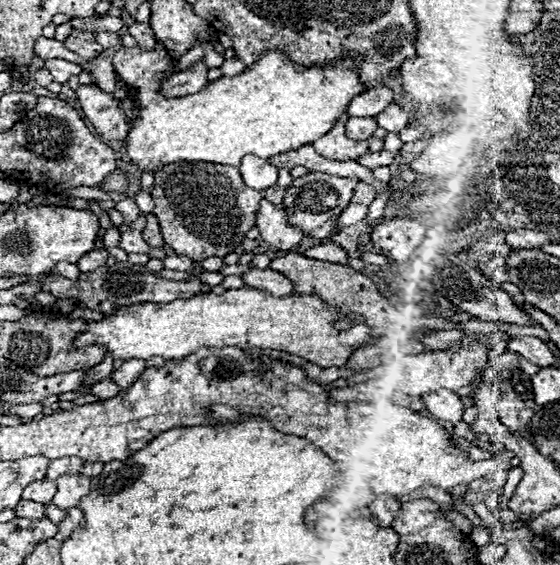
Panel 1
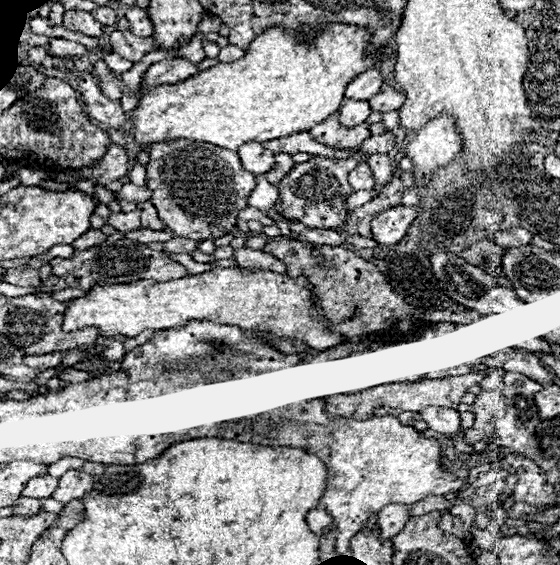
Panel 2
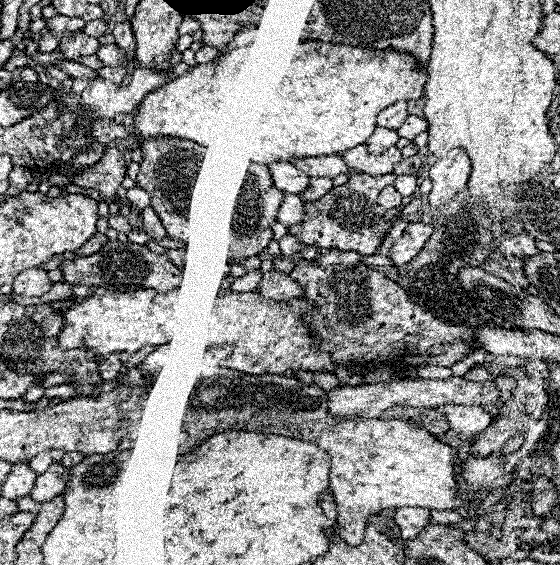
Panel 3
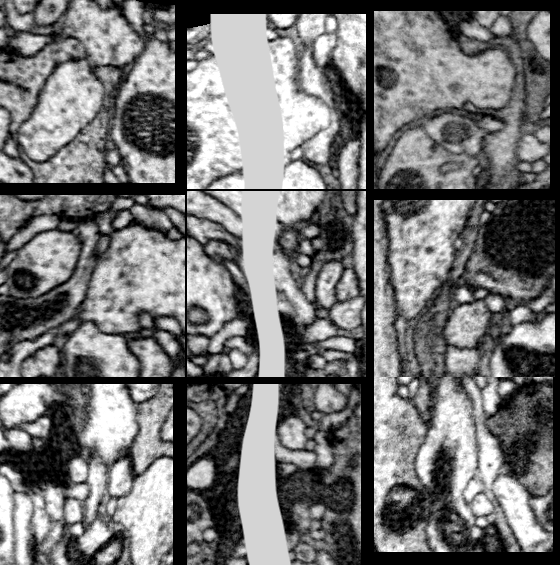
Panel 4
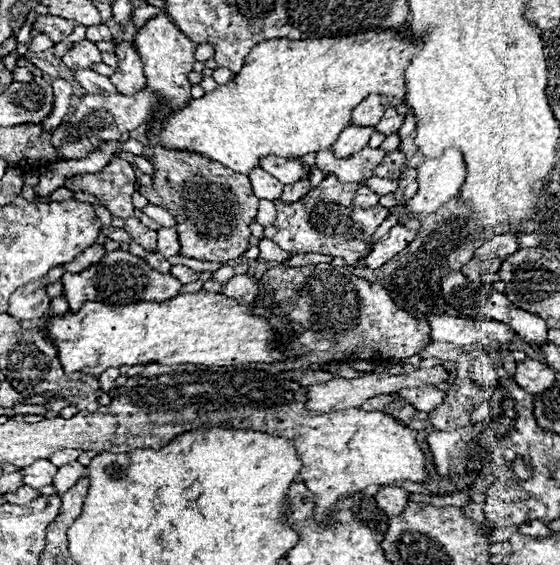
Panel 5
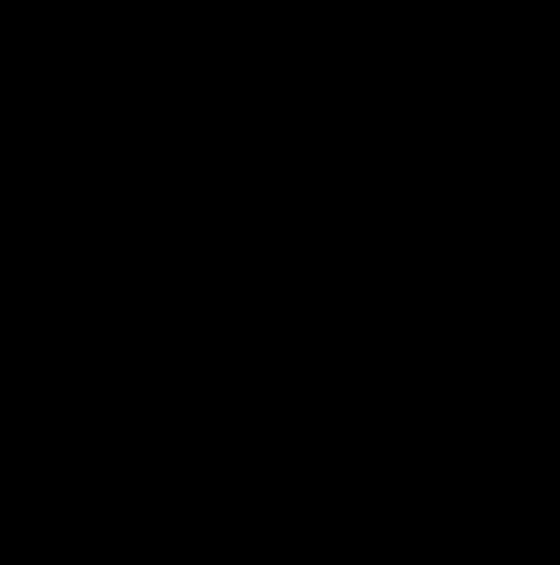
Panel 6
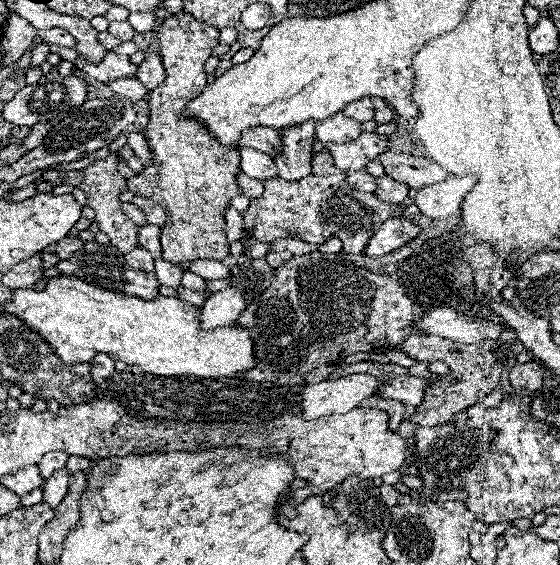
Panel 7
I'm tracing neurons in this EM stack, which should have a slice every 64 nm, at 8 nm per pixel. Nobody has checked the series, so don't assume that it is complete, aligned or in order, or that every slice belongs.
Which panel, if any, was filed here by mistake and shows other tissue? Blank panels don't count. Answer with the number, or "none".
4

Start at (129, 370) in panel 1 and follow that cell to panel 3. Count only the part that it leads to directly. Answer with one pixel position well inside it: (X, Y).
(110, 367)

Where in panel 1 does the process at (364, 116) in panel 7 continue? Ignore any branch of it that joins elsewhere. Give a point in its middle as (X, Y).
(371, 104)

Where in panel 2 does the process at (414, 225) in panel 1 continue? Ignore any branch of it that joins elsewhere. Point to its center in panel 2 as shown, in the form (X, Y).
(390, 228)

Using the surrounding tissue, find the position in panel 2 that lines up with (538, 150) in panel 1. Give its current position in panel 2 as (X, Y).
(532, 138)

